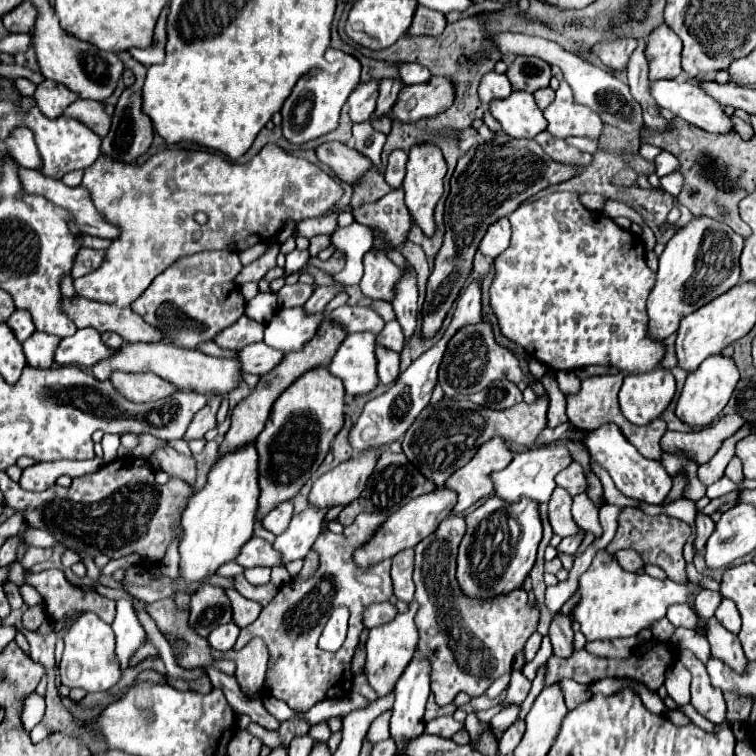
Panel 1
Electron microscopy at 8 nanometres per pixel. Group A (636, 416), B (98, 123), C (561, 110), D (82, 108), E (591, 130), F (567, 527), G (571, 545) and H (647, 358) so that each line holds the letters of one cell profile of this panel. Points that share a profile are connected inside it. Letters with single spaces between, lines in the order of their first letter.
A
B D
C E
F
G
H

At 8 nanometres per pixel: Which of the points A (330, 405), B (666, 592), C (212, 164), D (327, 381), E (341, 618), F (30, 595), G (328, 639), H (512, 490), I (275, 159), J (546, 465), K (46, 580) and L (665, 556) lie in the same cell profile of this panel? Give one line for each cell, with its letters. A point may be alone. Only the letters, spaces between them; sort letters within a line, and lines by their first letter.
A D
B
C I
E G
F
H J
K
L

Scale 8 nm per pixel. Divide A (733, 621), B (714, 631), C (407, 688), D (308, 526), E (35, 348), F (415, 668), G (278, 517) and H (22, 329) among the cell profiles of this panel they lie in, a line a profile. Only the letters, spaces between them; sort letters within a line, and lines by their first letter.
A
B
C F
D
E
G
H

